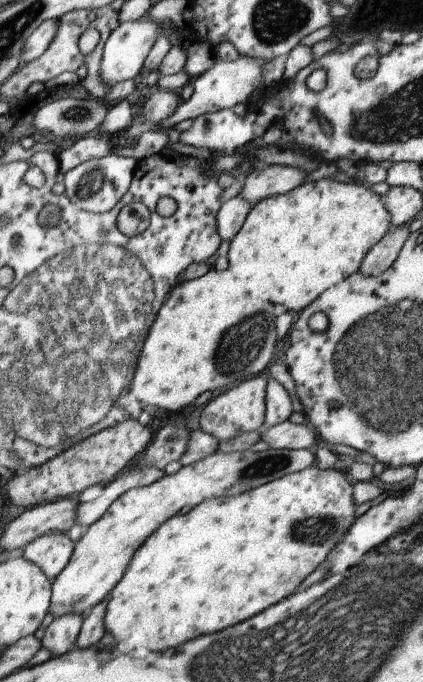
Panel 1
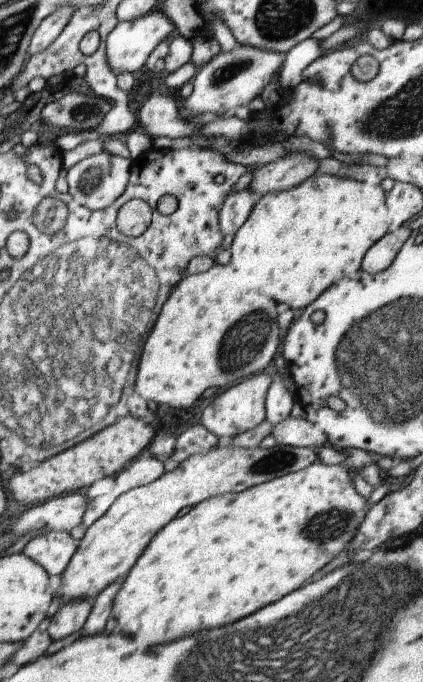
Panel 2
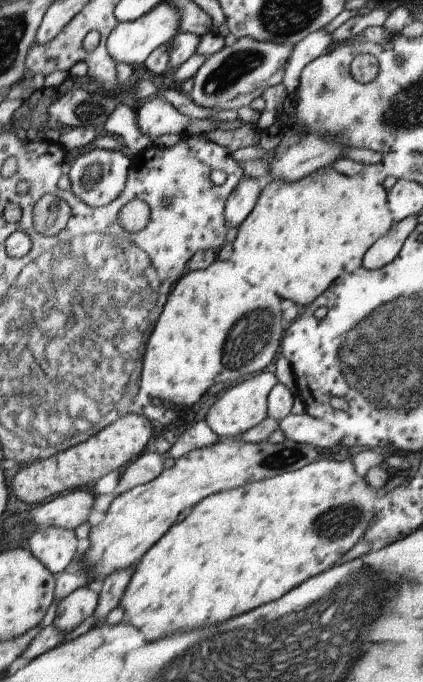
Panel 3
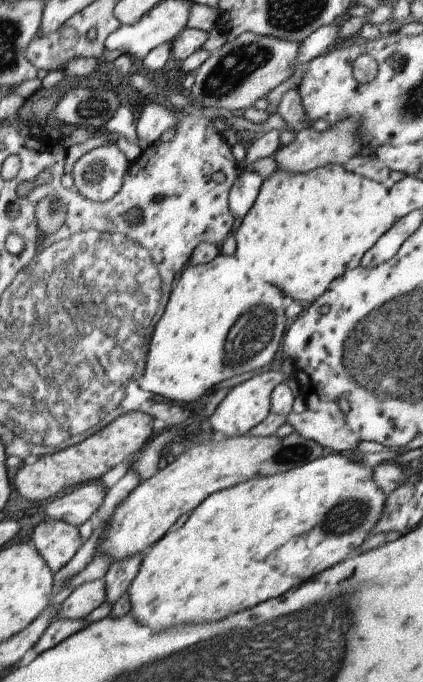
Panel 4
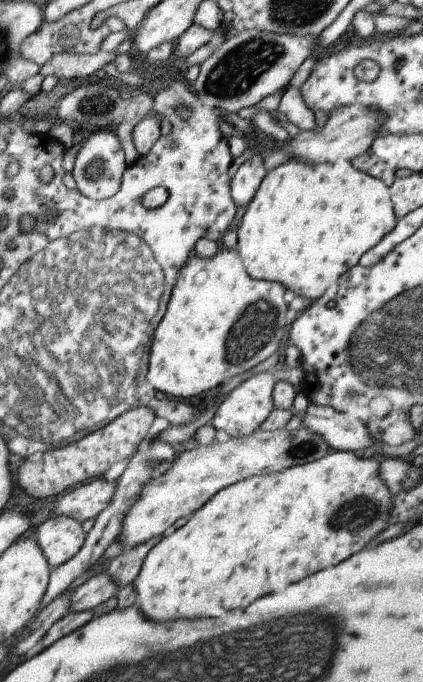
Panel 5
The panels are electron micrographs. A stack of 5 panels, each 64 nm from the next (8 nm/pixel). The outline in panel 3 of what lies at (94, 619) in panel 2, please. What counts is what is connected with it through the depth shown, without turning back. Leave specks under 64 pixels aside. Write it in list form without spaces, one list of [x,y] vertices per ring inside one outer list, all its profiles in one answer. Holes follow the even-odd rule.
[[[136,566],[123,568],[111,576],[107,576],[99,585],[100,599],[99,606],[94,612],[96,623],[93,626],[101,626],[107,622],[109,612],[113,612],[127,592],[127,587],[131,584],[135,576]]]

